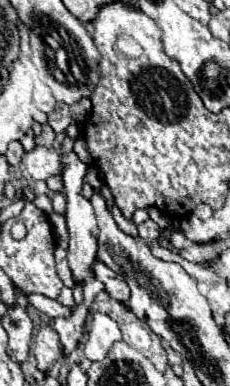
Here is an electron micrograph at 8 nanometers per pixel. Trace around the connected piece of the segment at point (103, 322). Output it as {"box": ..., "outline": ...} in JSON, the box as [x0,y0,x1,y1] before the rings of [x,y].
{"box":[84,313,122,361],"outline":[[[92,313],[90,329],[88,329],[88,341],[84,347],[84,353],[90,361],[102,361],[112,347],[112,343],[122,341],[122,333],[118,329],[118,323],[110,319],[106,313]]]}

